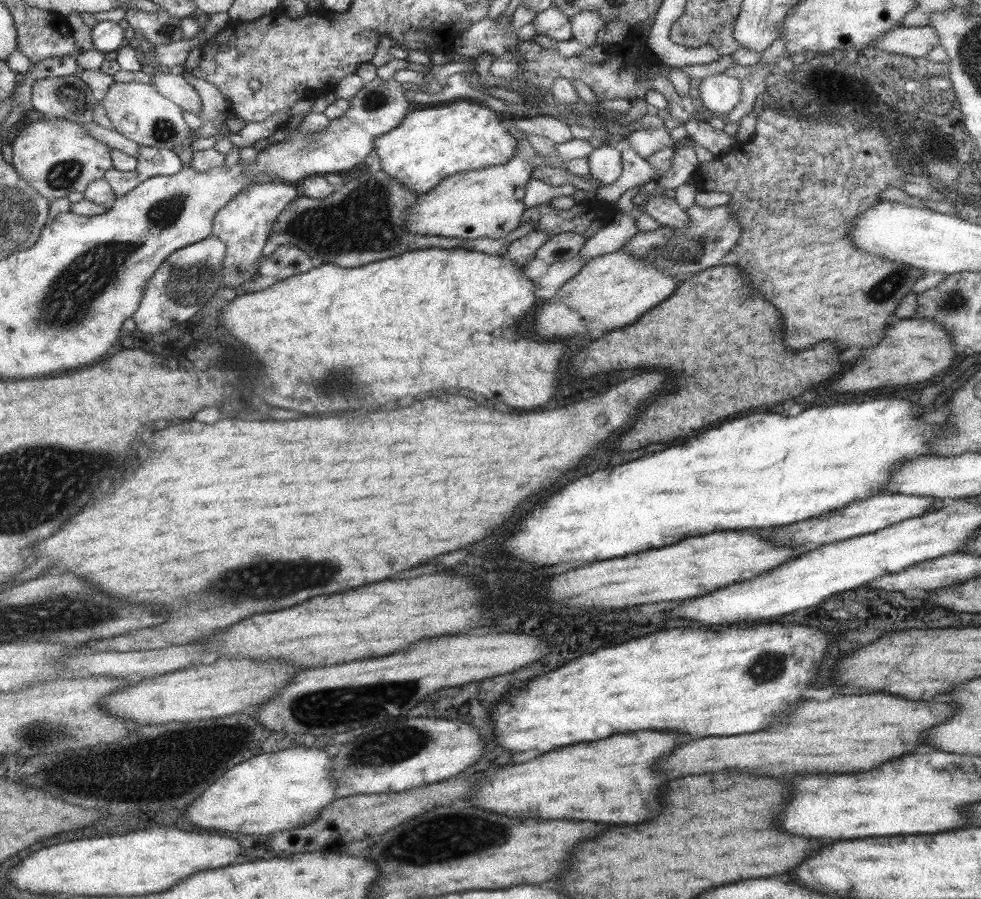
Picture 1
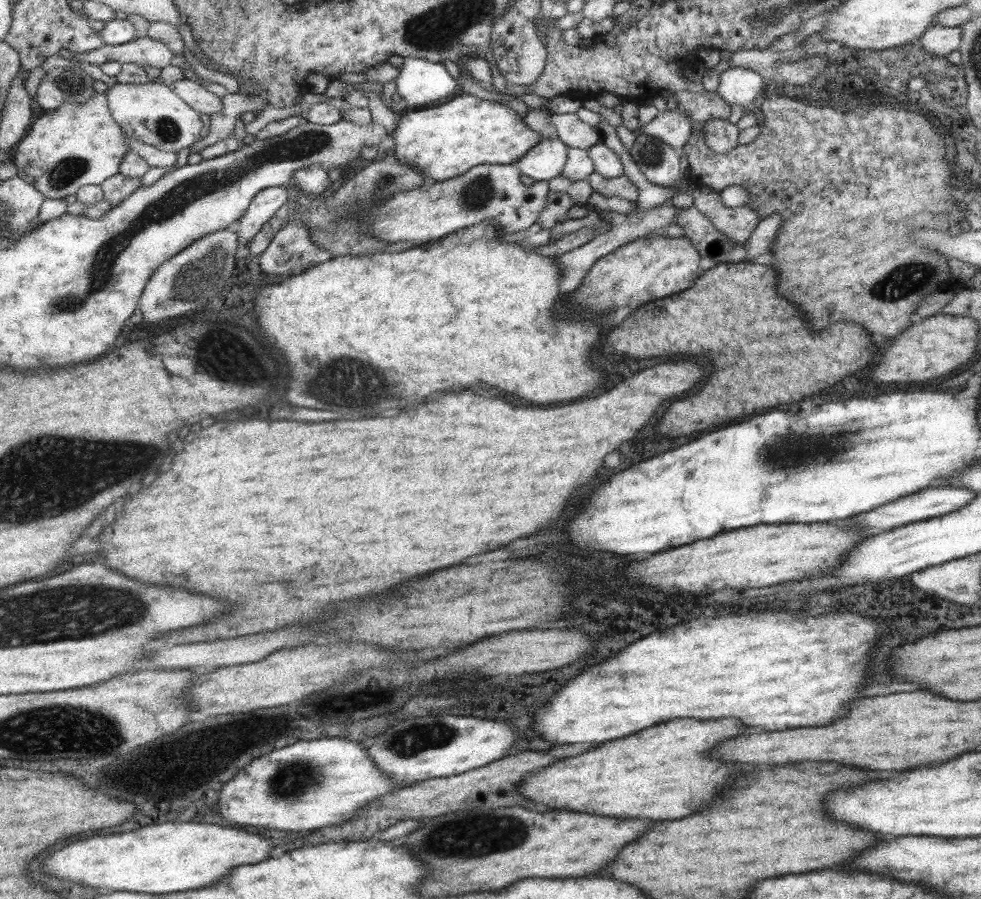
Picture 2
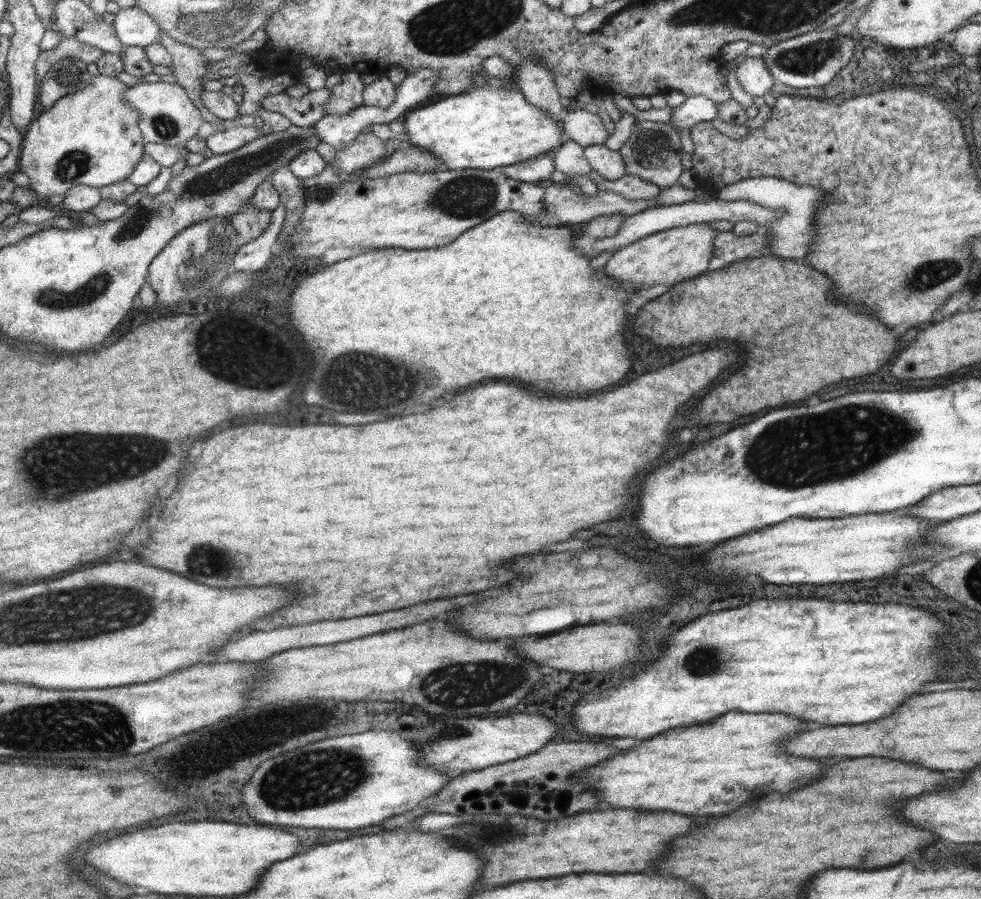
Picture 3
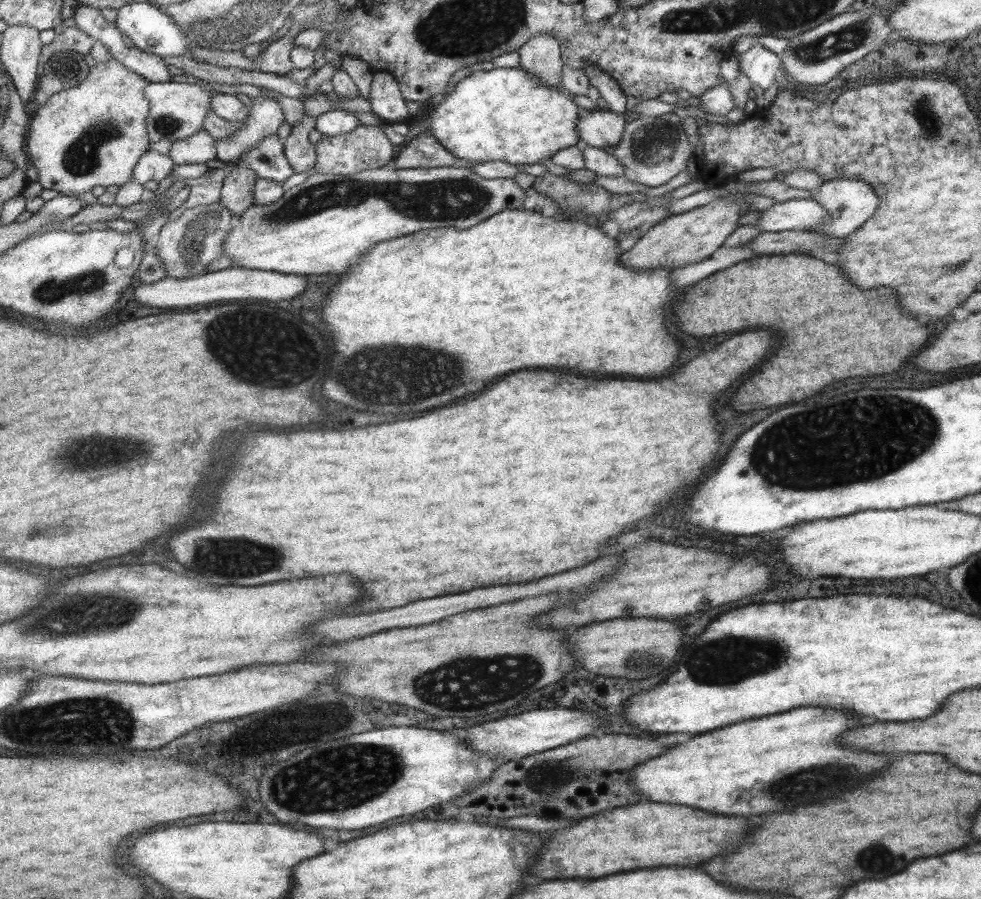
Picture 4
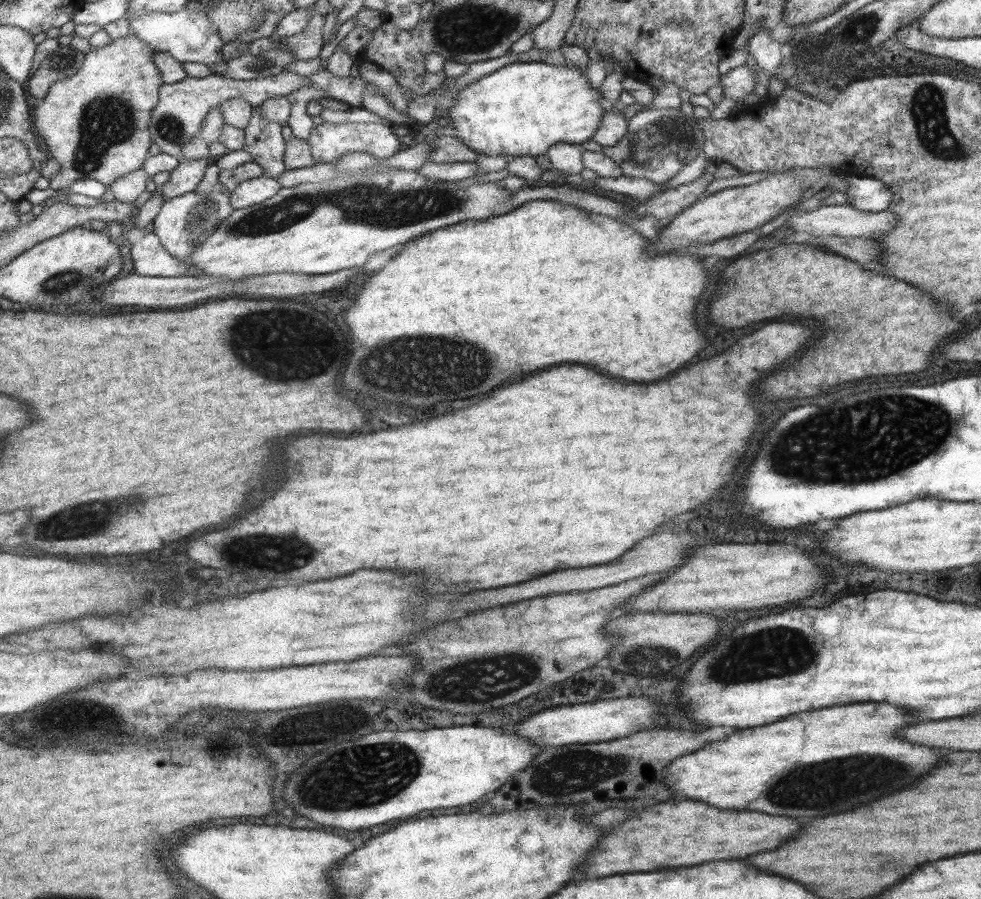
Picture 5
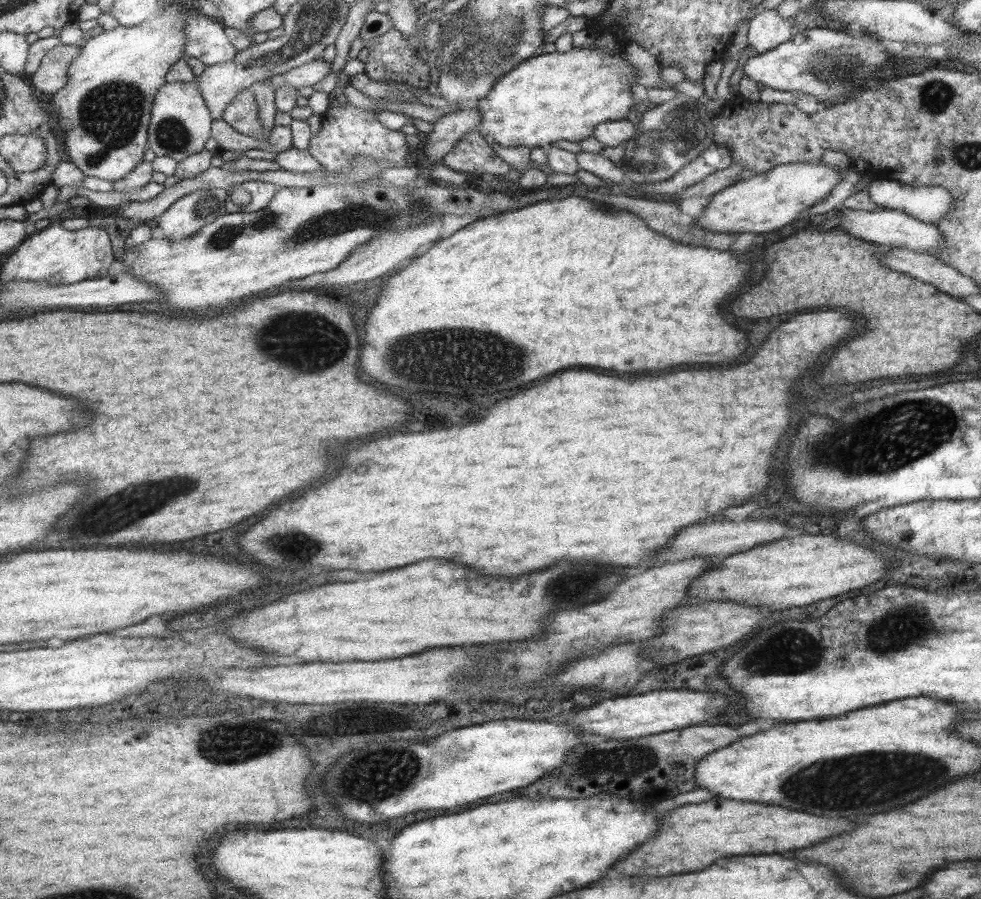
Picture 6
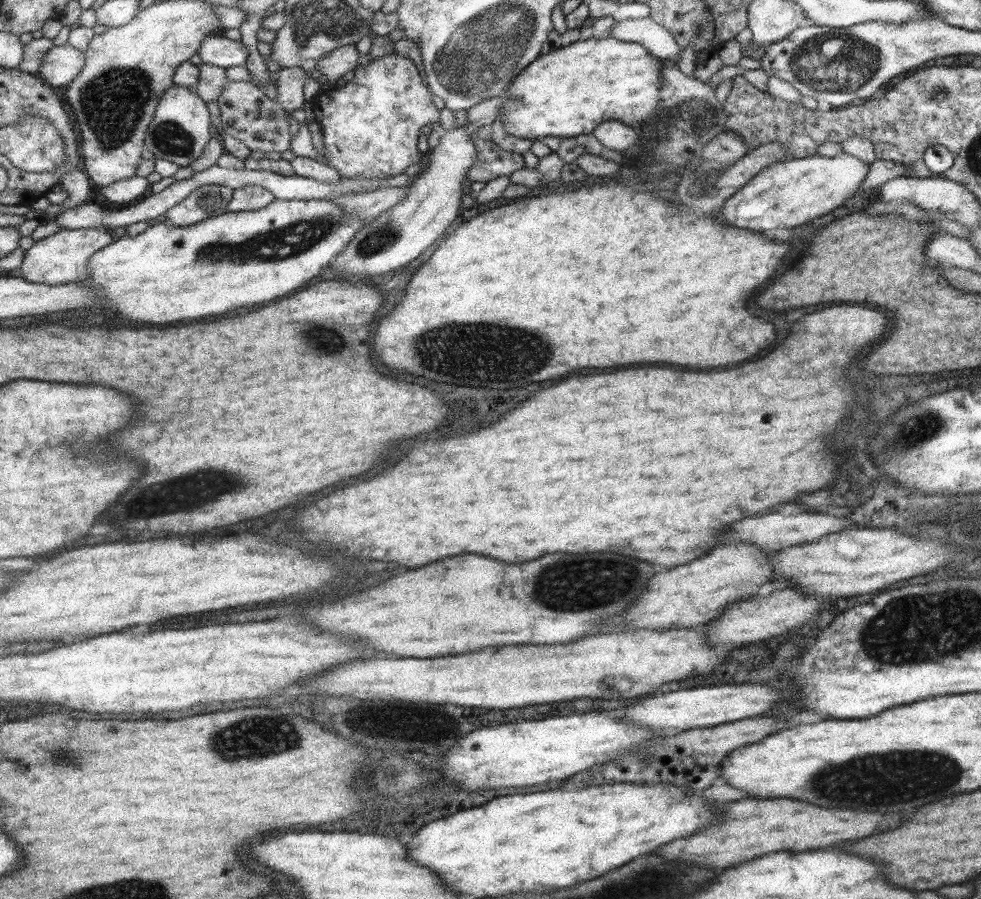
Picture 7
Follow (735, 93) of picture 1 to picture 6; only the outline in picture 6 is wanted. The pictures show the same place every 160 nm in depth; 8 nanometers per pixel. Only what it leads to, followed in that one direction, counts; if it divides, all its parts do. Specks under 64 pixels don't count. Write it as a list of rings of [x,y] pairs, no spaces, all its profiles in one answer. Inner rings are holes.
[[[763,9],[749,21],[747,44],[761,54],[776,48],[792,38],[791,29],[786,19],[782,19],[773,9]]]

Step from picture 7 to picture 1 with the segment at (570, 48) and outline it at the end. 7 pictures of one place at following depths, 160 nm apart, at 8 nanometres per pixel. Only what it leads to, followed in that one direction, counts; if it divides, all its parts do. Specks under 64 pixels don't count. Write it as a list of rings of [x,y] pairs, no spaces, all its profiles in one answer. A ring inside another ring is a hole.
[[[468,101],[440,107],[411,109],[391,131],[371,142],[379,158],[381,172],[416,195],[432,190],[445,177],[507,162],[515,154],[515,140],[499,127],[494,107],[485,108]]]

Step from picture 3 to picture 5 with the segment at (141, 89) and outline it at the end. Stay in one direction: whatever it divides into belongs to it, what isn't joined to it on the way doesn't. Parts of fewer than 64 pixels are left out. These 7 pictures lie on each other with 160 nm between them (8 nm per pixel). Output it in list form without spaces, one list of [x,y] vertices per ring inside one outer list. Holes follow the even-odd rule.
[[[283,72],[253,80],[235,80],[209,75],[202,78],[187,77],[175,84],[164,84],[160,90],[160,103],[152,114],[152,137],[161,152],[176,157],[182,156],[182,148],[204,127],[205,119],[214,108],[233,98],[243,98],[254,107],[262,106],[266,100],[284,97],[288,92],[306,84],[306,76]]]

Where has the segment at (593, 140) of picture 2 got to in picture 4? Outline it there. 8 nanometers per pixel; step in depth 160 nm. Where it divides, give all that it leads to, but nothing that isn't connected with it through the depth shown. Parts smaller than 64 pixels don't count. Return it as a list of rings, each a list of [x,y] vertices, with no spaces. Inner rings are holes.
[[[592,110],[582,113],[577,119],[576,131],[578,139],[587,146],[603,149],[604,146],[615,146],[620,142],[625,125],[623,114]]]

